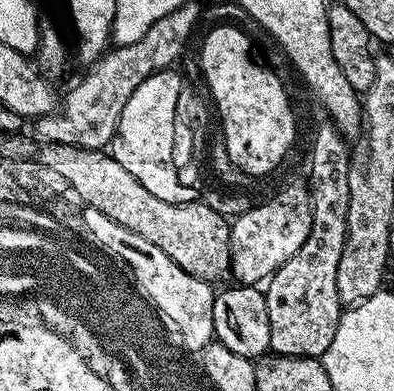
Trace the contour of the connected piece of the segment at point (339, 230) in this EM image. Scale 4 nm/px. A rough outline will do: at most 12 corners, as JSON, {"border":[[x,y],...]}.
{"border":[[348,139],[311,142],[311,227],[265,286],[271,350],[318,358],[341,313]]}

